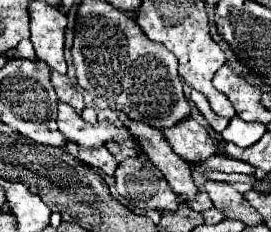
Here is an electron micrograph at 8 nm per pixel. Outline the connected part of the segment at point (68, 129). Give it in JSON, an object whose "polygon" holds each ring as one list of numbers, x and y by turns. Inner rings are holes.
{"polygon":[[58,105,58,127,68,137,68,141,80,147,98,147,114,141,114,133,118,131,112,123,100,121,96,125,86,123,70,105]]}

